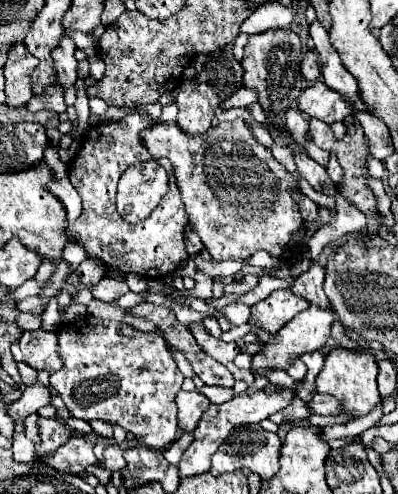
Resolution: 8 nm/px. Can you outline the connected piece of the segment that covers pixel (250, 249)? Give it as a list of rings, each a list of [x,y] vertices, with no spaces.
[[[241,119],[219,123],[205,135],[187,135],[175,123],[155,123],[141,133],[141,139],[151,155],[163,155],[173,163],[179,191],[183,195],[185,209],[193,231],[201,237],[203,245],[211,253],[213,261],[245,259],[255,251],[267,251],[275,257],[293,257],[293,249],[285,249],[293,243],[293,235],[303,227],[301,211],[289,195],[289,187],[297,187],[295,179],[275,161],[271,151],[257,143],[249,125]]]

